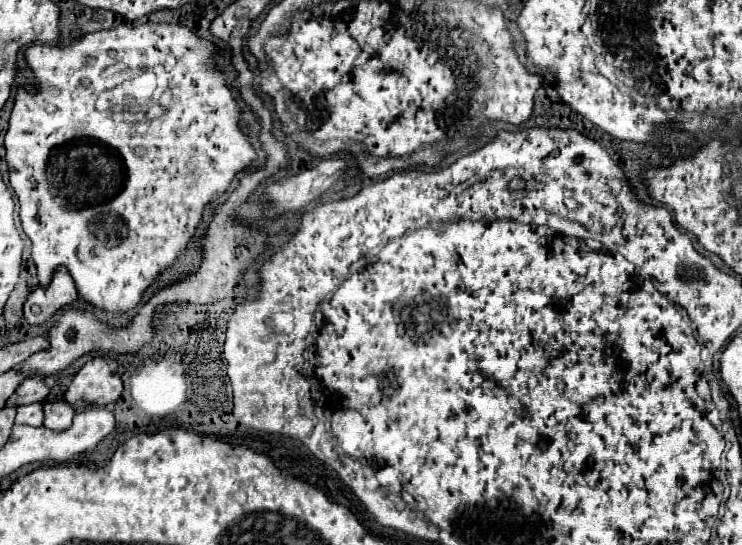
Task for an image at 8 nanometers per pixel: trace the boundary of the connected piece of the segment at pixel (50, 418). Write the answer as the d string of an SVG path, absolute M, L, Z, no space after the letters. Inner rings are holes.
M44 401L44 425L54 431L64 431L70 427L76 409L66 401Z

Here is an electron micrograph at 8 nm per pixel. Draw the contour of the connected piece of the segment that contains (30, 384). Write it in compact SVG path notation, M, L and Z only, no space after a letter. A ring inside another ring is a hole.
M32 377L32 379L26 379L18 389L16 393L8 399L6 405L30 405L30 403L38 403L38 401L44 401L50 393L50 387L46 385L44 377Z

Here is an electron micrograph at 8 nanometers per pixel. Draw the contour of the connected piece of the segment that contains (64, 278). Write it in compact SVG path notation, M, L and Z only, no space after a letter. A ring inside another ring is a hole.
M66 267L54 271L48 287L36 287L24 303L24 317L30 325L38 325L40 319L50 319L54 311L78 299L78 289Z

